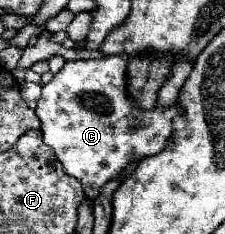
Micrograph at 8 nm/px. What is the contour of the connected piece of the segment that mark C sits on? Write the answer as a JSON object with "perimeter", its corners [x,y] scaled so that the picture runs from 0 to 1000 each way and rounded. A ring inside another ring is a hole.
{"perimeter":[[[493,235],[396,261],[298,261],[289,286],[191,372],[164,440],[164,500],[200,611],[244,645],[280,722],[369,782],[378,833],[422,850],[458,782],[591,688],[689,662],[760,577],[760,509],[787,457],[609,474],[556,389],[556,235]],[[422,466],[422,474],[404,474]]]}

